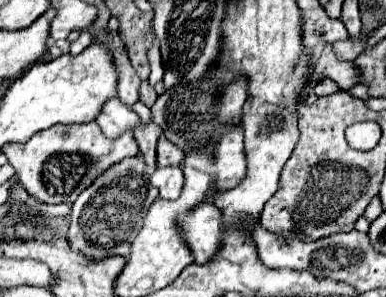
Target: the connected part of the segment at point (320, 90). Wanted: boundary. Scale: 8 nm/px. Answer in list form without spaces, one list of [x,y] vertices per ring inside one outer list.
[[[323,79],[315,85],[315,95],[331,95],[331,93],[337,93],[337,91],[339,91],[339,87],[331,79]]]

